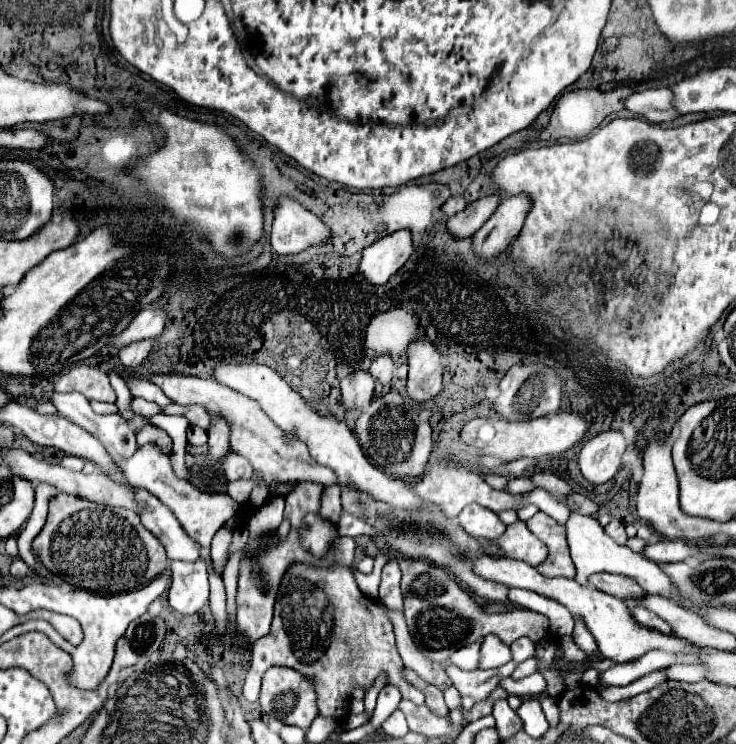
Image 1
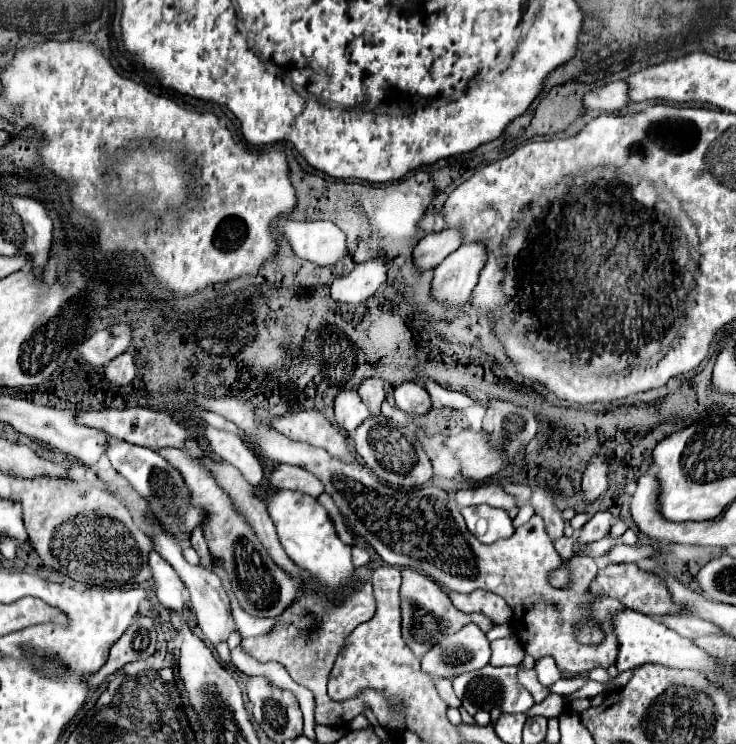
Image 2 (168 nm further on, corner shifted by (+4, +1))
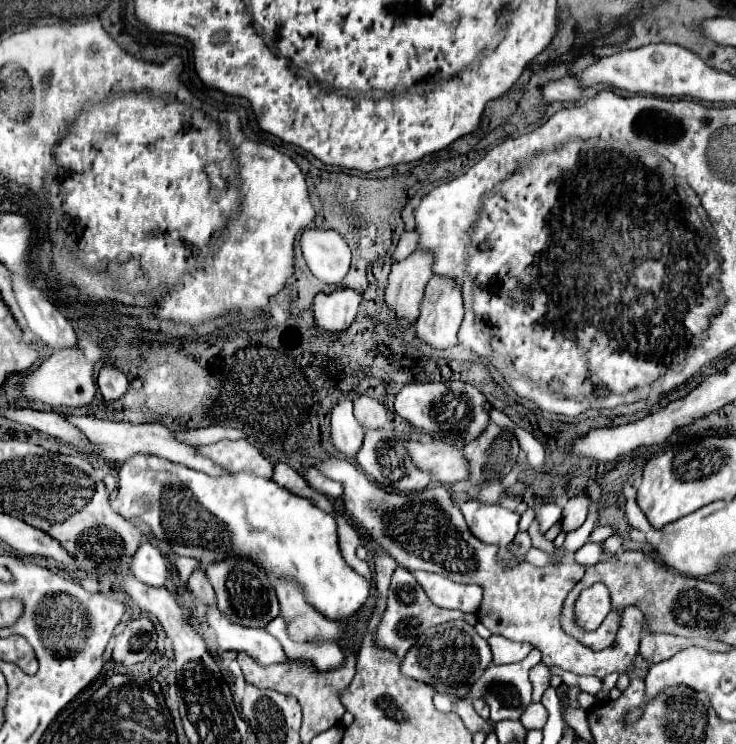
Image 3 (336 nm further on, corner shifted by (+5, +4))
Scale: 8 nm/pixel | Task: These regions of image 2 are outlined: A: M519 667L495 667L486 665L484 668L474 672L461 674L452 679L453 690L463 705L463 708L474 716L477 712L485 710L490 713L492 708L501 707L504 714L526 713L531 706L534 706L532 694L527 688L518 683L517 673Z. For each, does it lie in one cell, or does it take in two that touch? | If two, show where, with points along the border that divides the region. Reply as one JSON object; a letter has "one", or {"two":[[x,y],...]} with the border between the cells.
{"A":"one"}

